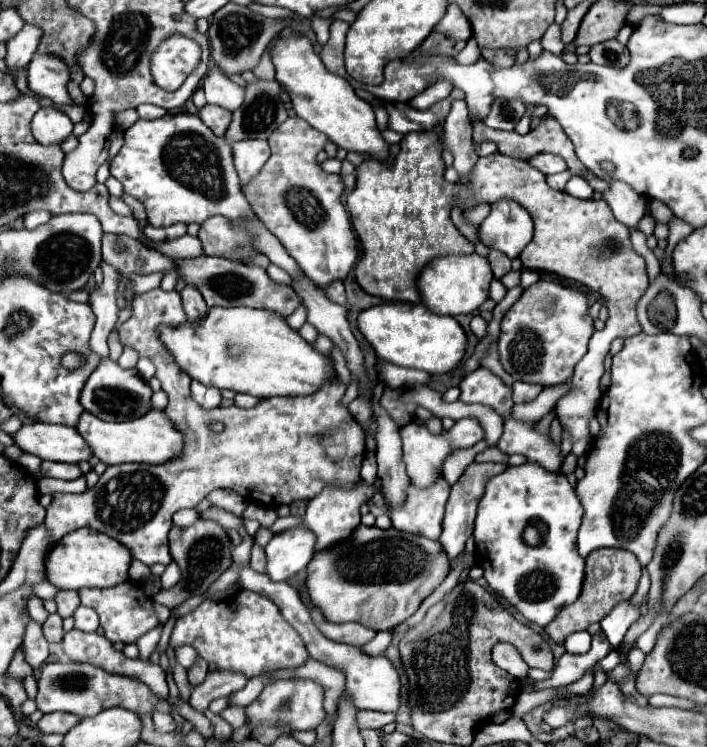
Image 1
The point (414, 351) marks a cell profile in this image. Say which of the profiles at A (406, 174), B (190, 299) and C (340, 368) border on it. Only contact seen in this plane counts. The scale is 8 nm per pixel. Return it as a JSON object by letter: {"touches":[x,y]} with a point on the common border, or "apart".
{"A":{"touches":[403,301]},"B":"apart","C":"apart"}

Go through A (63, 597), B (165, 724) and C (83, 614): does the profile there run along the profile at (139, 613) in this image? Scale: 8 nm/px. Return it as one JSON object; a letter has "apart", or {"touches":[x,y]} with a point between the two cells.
{"A":{"touches":[79,597]},"B":"apart","C":{"touches":[94,610]}}

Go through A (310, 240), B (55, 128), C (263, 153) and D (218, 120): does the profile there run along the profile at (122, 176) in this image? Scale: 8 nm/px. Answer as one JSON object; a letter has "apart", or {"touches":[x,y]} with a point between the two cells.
{"A":{"touches":[269,230]},"B":"apart","C":{"touches":[234,164]},"D":{"touches":[209,127]}}

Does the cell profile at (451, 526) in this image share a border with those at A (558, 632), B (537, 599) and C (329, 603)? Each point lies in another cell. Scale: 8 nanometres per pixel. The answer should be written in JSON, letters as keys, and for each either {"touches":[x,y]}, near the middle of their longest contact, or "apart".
{"A":"apart","B":{"touches":[482,495]},"C":{"touches":[442,550]}}

